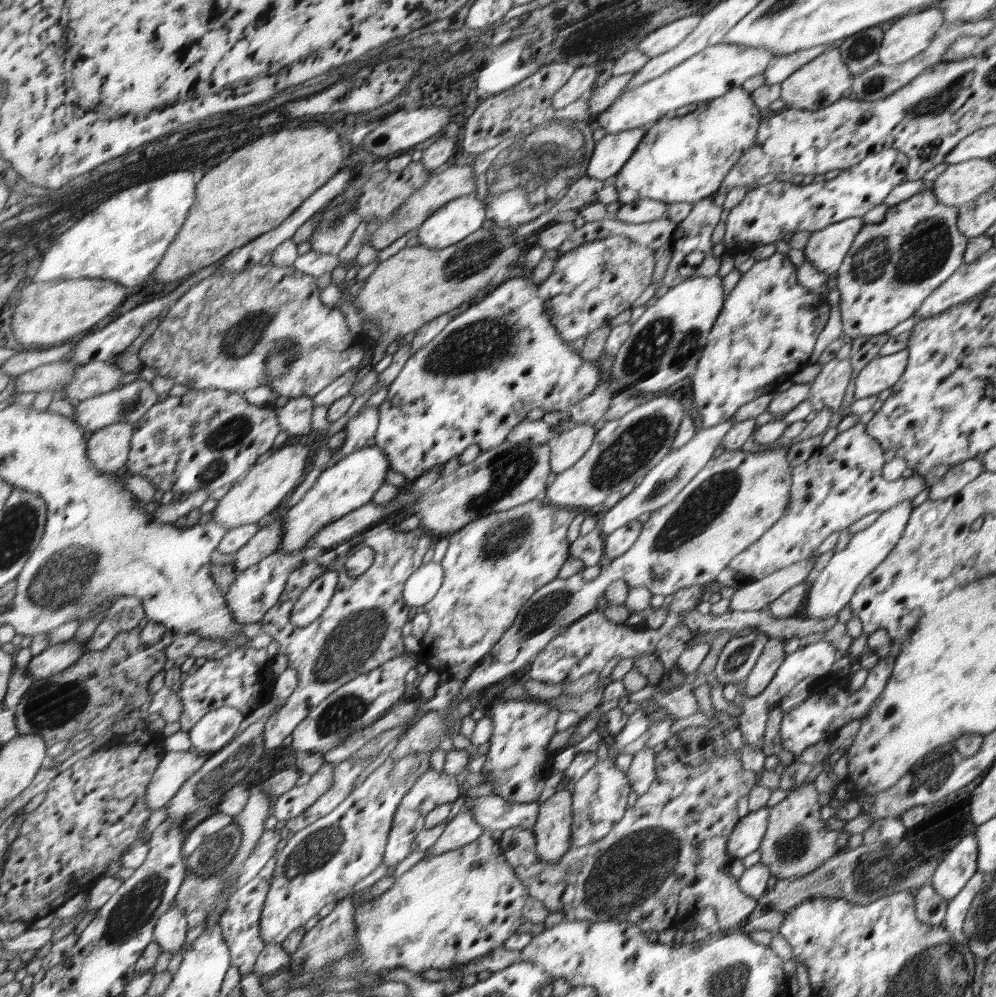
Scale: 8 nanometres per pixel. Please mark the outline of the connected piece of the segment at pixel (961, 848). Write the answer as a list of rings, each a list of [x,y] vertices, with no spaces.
[[[975,832],[964,836],[952,850],[944,854],[931,879],[934,891],[950,902],[970,882],[978,870],[979,842]]]

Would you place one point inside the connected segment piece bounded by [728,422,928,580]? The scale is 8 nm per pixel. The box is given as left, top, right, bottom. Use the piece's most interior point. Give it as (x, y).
(839, 484)

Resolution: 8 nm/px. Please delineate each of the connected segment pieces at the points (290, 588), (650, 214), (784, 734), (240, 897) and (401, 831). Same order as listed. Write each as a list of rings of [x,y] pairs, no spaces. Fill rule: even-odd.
[[[420,527],[410,532],[388,528],[376,534],[374,538],[361,542],[361,545],[368,545],[374,550],[375,557],[368,570],[360,576],[348,575],[348,555],[337,557],[328,567],[312,562],[290,573],[282,595],[260,619],[261,631],[278,642],[278,654],[286,654],[288,667],[294,667],[297,672],[294,692],[267,718],[263,731],[265,750],[281,747],[283,740],[292,735],[311,711],[328,699],[332,692],[350,683],[352,679],[374,671],[389,660],[406,653],[400,628],[408,622],[410,606],[404,604],[403,590],[408,578],[423,566],[422,558],[434,542],[430,535],[428,530]],[[328,570],[338,573],[331,604],[308,626],[294,626],[291,622],[291,612],[299,593],[317,576]]]
[[[642,199],[630,204],[621,205],[613,215],[619,222],[642,224],[668,217],[668,203],[659,200]]]
[[[890,655],[879,659],[878,663],[869,670],[864,685],[854,693],[836,690],[836,686],[828,688],[828,694],[822,698],[814,700],[814,696],[806,698],[804,702],[790,710],[782,718],[780,726],[780,738],[782,739],[782,748],[791,752],[794,757],[798,757],[808,746],[816,744],[820,740],[834,740],[836,733],[846,724],[854,719],[861,720],[870,711],[872,705],[878,701],[879,696],[887,688],[891,680],[895,666],[895,657]]]
[[[276,852],[246,886],[233,894],[232,899],[228,901],[228,910],[222,915],[220,923],[223,926],[226,941],[231,948],[233,966],[239,968],[241,976],[246,976],[255,970],[255,963],[258,962],[259,955],[264,951],[264,940],[260,937],[260,923],[258,922],[260,922],[260,912],[262,912],[270,884],[276,875],[274,866],[278,858],[279,852]]]
[[[430,768],[415,784],[415,787],[407,793],[406,798],[400,802],[399,810],[396,811],[394,826],[391,828],[386,855],[383,859],[383,863],[388,866],[390,871],[411,855],[414,841],[418,838],[419,832],[426,827],[427,815],[440,804],[453,803],[460,796],[458,790],[456,776],[436,772]]]

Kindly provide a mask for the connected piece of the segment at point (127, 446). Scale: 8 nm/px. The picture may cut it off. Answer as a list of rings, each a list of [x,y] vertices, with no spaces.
[[[121,422],[93,433],[88,456],[103,473],[126,471],[135,439],[135,423]]]

